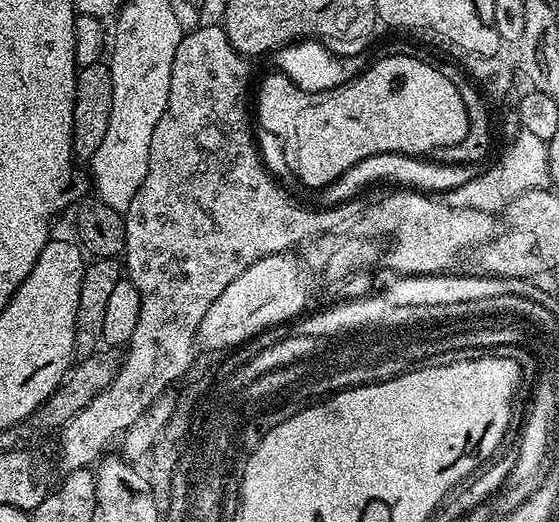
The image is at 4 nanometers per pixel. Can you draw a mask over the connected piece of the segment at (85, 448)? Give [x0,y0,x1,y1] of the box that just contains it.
[58,25,353,469]

